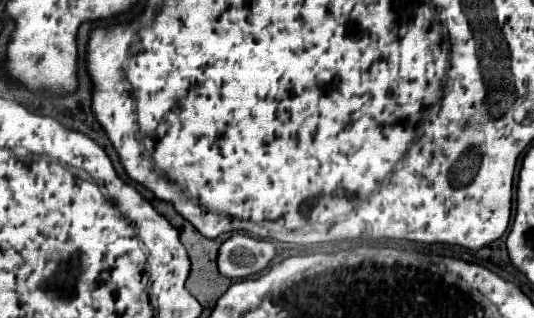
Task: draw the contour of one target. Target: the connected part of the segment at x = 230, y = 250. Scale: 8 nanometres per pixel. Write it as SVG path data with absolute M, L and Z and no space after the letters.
M233 233L219 249L217 265L229 279L249 279L261 273L277 257L275 243L267 239Z

